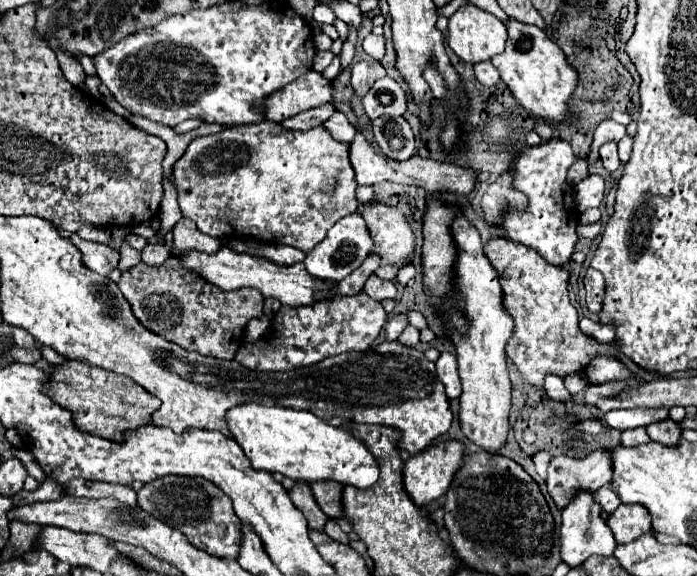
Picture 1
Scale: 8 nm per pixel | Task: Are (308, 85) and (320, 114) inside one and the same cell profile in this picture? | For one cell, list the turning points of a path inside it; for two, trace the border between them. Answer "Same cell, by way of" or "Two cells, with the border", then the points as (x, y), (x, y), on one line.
Two cells, with the border (280, 124), (282, 121), (294, 117), (294, 115), (298, 115), (302, 111), (309, 111), (314, 107), (320, 107), (320, 105), (330, 102)

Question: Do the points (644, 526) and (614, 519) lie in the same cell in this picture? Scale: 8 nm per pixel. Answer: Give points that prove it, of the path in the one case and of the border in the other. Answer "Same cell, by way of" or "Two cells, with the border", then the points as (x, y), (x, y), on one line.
Same cell, by way of (629, 521)

